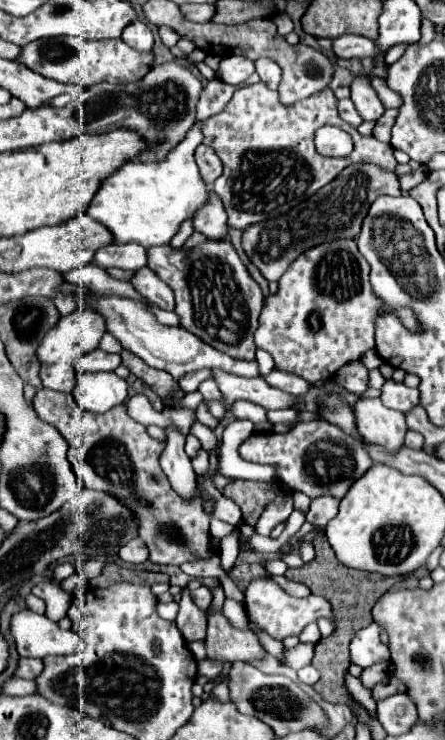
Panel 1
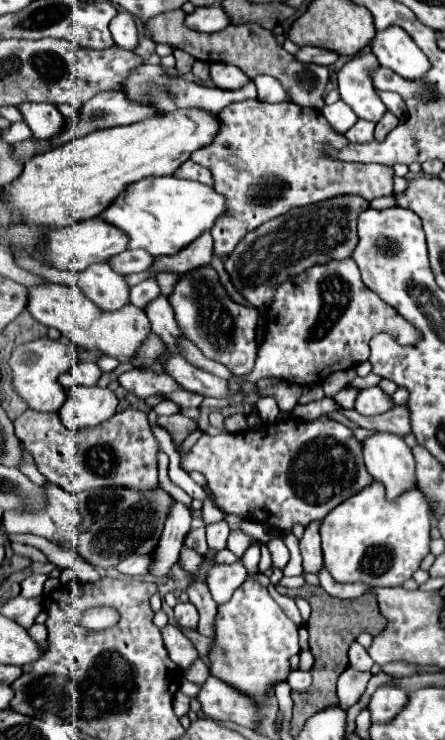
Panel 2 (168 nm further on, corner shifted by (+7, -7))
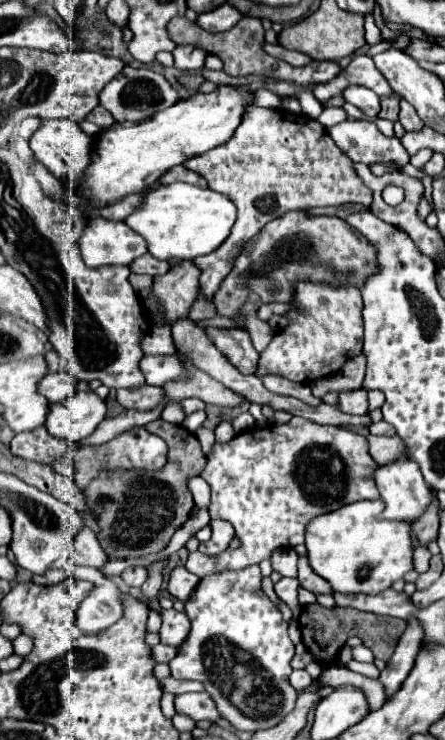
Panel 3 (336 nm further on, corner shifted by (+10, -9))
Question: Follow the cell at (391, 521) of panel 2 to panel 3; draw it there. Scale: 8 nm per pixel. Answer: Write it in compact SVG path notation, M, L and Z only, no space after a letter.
M361 500L341 510L313 518L305 528L305 548L309 566L325 578L335 592L377 594L409 570L413 570L411 526L407 522L381 520L381 500Z

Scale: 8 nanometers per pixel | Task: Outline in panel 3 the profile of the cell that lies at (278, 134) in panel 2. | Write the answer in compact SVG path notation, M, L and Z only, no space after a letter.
M249 106L241 126L227 144L187 160L185 168L201 174L211 190L233 198L239 212L229 238L213 254L193 260L201 270L199 284L201 294L207 300L213 300L225 276L233 270L233 262L241 254L243 246L259 234L267 222L289 210L337 206L347 202L357 202L369 208L373 202L371 190L363 186L361 178L353 170L353 162L335 146L327 130L317 120L303 114L291 114L287 110Z

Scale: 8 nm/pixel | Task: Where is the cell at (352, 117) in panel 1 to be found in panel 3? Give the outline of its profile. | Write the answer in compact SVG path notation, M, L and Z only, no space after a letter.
M325 108L317 118L317 122L321 122L325 128L331 128L343 120L347 120L347 114L343 108Z

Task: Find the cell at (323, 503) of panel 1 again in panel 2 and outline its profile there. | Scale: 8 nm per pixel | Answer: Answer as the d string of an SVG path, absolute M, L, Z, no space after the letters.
M314 520L312 524L306 526L304 536L300 538L300 552L302 552L302 566L304 572L318 574L322 568L322 548L320 548L320 520Z

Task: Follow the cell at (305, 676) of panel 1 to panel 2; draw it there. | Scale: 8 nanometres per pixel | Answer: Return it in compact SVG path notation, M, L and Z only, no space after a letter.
M292 670L292 672L288 674L288 684L292 686L292 690L304 692L304 690L308 690L308 686L312 684L312 676L310 676L310 672Z

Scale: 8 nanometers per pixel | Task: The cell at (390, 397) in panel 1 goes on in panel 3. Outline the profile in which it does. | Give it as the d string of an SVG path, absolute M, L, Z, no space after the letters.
M355 390L355 392L341 392L337 408L345 414L367 414L367 392Z

